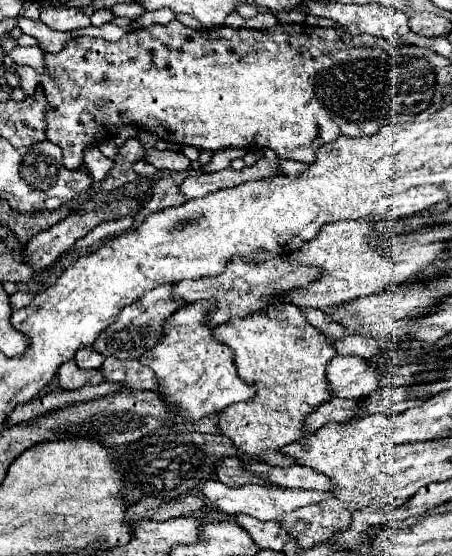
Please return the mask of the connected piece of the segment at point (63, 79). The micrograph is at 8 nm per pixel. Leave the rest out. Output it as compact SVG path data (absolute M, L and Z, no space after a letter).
M172 20L168 24L152 24L146 28L138 28L128 32L124 38L120 38L118 42L106 42L102 38L90 38L90 36L82 36L76 38L68 44L68 48L64 48L58 54L44 54L44 62L50 70L50 76L38 74L36 70L32 70L30 66L16 66L20 82L22 82L22 90L26 92L26 96L34 94L36 86L42 84L46 100L48 100L48 114L46 114L46 138L62 148L62 162L66 168L74 170L78 166L82 166L82 152L88 144L92 142L100 142L104 138L104 128L108 130L108 134L114 134L118 124L138 124L150 132L154 132L160 140L166 142L178 142L178 144L188 144L188 146L196 146L202 150L224 150L224 148L270 148L278 154L280 160L296 160L296 162L304 162L304 164L312 164L316 160L316 150L332 140L336 140L338 136L350 136L350 138L360 138L360 136L372 136L376 134L384 122L408 122L412 120L416 114L420 114L424 108L428 108L428 104L432 104L432 96L434 96L434 86L436 86L436 74L430 66L430 62L426 58L416 58L416 56L386 56L386 50L382 50L380 46L370 48L370 46L348 46L340 40L336 28L312 28L312 26L302 26L302 24L276 24L274 28L268 30L248 30L248 28L228 28L228 26L216 26L216 28L188 28L178 20Z

